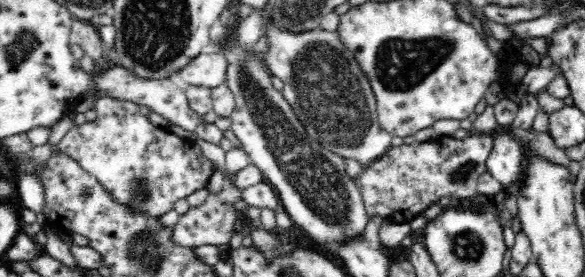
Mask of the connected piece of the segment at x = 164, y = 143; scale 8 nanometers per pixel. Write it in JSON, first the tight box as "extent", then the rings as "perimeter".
{"extent":[58,94,216,218],"perimeter":[[[108,94],[94,104],[96,119],[73,126],[58,142],[59,150],[73,157],[92,174],[113,201],[140,216],[161,218],[181,198],[206,188],[216,168],[192,139],[182,139],[149,121],[148,106]]]}

